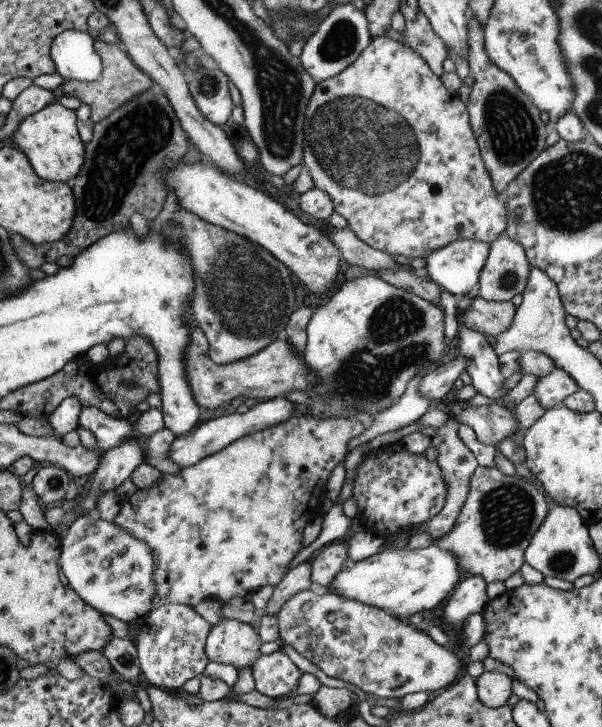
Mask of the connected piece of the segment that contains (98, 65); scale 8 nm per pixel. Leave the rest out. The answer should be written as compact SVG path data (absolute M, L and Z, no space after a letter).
M66 30L54 38L50 53L62 80L91 82L100 78L103 62L96 54L95 42L89 31Z

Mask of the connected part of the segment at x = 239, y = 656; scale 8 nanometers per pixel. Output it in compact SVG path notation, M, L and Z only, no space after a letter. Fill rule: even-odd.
M221 620L212 626L204 650L209 661L224 666L234 666L237 672L242 668L251 668L252 664L262 656L262 643L258 629L252 623L236 620Z

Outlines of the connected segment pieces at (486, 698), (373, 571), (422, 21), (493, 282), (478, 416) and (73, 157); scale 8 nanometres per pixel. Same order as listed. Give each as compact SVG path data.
M484 672L476 679L476 692L483 706L500 709L513 695L512 680L502 672Z
M386 544L370 558L346 564L332 580L330 593L386 610L392 616L408 621L408 616L432 610L448 598L461 582L462 571L456 554L435 544L414 550Z
M421 11L414 20L406 22L400 34L404 42L402 44L420 54L436 76L441 78L445 74L443 62L448 58L446 44L442 44L440 36L432 30L428 18Z
M505 233L500 234L491 244L475 292L486 301L510 302L524 293L531 268L524 248Z
M454 401L443 408L459 423L466 424L474 430L477 440L483 444L492 444L496 447L502 440L510 438L514 430L514 416L510 416L508 408L490 404L468 408L467 404Z
M52 102L42 111L22 120L12 134L14 142L26 154L33 170L49 182L71 183L85 166L86 150L77 130L77 114L74 110L64 108L61 102Z

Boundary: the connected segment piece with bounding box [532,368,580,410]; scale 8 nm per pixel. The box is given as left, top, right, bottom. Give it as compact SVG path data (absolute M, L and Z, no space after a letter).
M558 368L540 378L532 395L537 396L542 408L546 410L563 405L564 398L580 390L572 376L568 376L564 370Z

